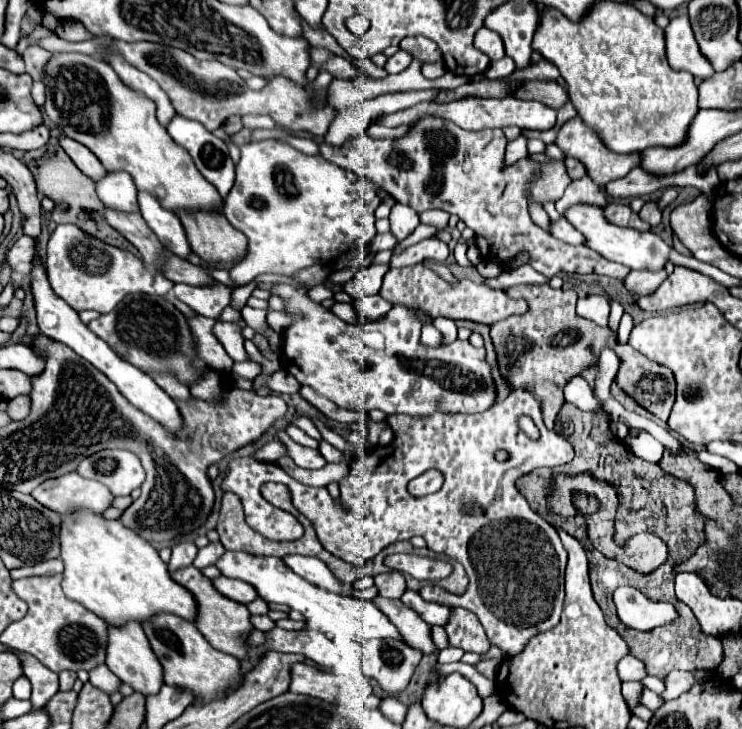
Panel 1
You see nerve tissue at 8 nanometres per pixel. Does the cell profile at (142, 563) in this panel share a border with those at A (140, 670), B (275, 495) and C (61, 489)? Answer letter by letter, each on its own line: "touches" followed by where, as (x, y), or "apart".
A: touches (125, 625)
B: apart
C: touches (82, 509)

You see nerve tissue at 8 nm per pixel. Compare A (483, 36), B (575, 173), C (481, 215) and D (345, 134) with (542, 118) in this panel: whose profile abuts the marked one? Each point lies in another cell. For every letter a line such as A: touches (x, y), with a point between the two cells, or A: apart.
A: apart
B: apart
C: touches (455, 124)
D: touches (402, 109)

